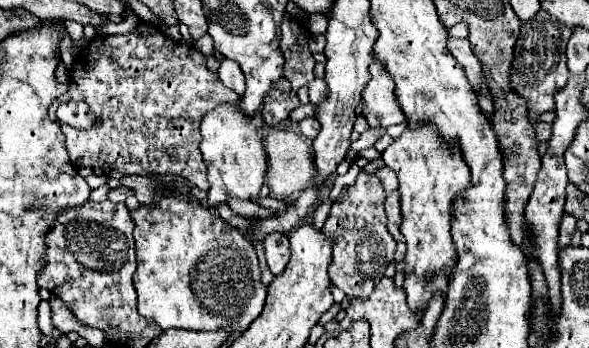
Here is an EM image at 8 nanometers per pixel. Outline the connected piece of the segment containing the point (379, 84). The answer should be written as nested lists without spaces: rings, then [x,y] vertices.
[[[374,60],[370,64],[370,76],[370,82],[362,90],[362,114],[368,120],[370,128],[388,128],[390,124],[406,122],[406,116],[394,94],[394,80],[390,80],[392,76],[386,72],[380,60]]]

